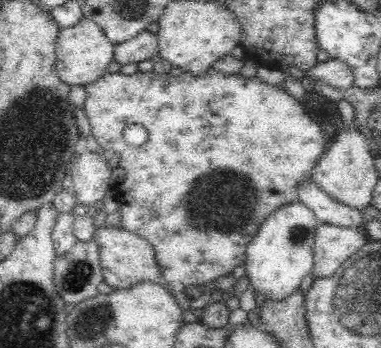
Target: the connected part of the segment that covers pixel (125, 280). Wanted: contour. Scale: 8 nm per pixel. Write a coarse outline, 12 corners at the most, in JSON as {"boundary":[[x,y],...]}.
{"boundary":[[95,230],[104,280],[113,290],[160,284],[147,240]]}

